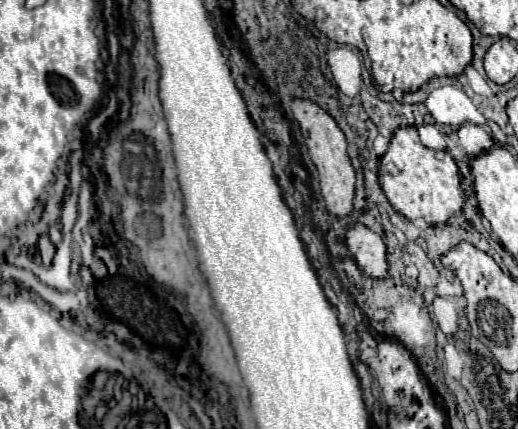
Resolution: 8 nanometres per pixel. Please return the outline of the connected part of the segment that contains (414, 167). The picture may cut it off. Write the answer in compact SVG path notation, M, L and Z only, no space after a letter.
M412 126L398 128L384 156L378 158L378 184L396 212L416 224L444 226L450 216L462 210L460 172L446 150L432 150L420 144L418 132Z

